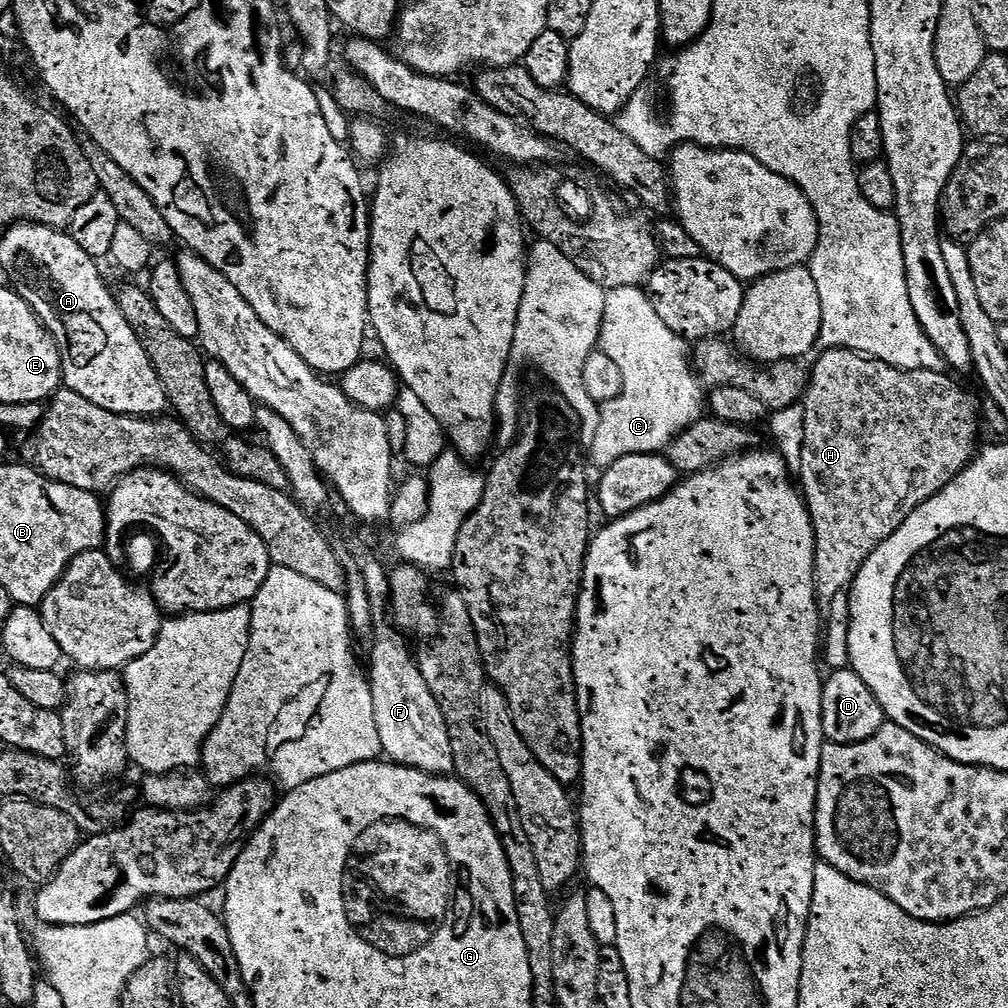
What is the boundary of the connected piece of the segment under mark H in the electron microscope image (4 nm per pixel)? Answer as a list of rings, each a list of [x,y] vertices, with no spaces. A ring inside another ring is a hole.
[[[830,348],[819,354],[821,356],[817,358],[816,365],[810,368],[808,391],[805,392],[802,401],[805,410],[805,446],[802,449],[802,470],[798,475],[798,484],[802,489],[816,535],[814,558],[816,603],[821,609],[828,610],[840,595],[843,597],[851,589],[853,582],[856,581],[856,575],[862,570],[870,554],[874,554],[877,546],[889,540],[900,529],[902,522],[906,522],[906,518],[910,518],[910,514],[914,514],[914,510],[922,506],[922,502],[937,496],[959,472],[972,463],[978,452],[976,439],[980,436],[980,416],[976,413],[975,402],[964,393],[964,388],[958,381],[951,380],[956,378],[949,375],[947,371],[910,370],[907,372],[881,360],[874,360],[870,356],[851,352],[849,348]]]

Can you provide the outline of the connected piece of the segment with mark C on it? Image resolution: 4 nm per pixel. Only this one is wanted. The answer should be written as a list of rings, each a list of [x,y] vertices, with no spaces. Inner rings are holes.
[[[622,286],[607,289],[598,348],[617,364],[618,370],[622,370],[622,394],[601,407],[598,434],[595,435],[590,449],[591,463],[593,460],[598,469],[605,470],[627,455],[663,453],[678,434],[685,432],[694,421],[705,415],[706,388],[694,371],[689,341],[674,334],[674,330],[670,330],[670,326],[666,326],[666,322],[658,318],[658,312],[648,301],[648,293],[643,287]]]

